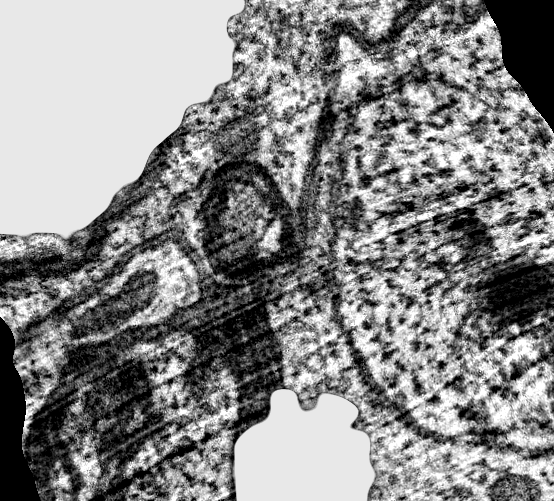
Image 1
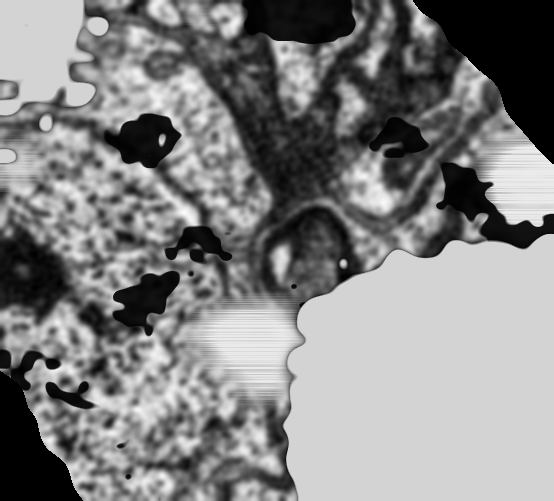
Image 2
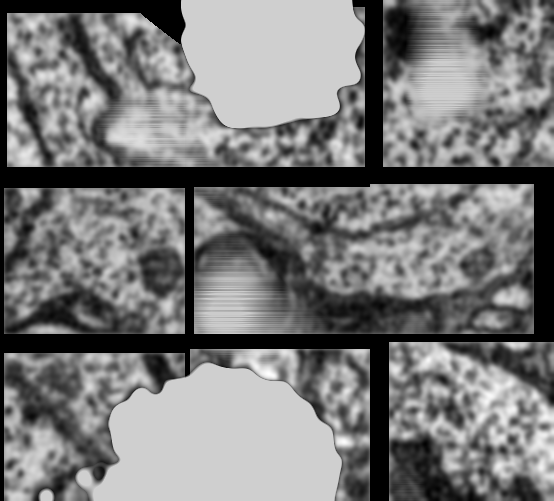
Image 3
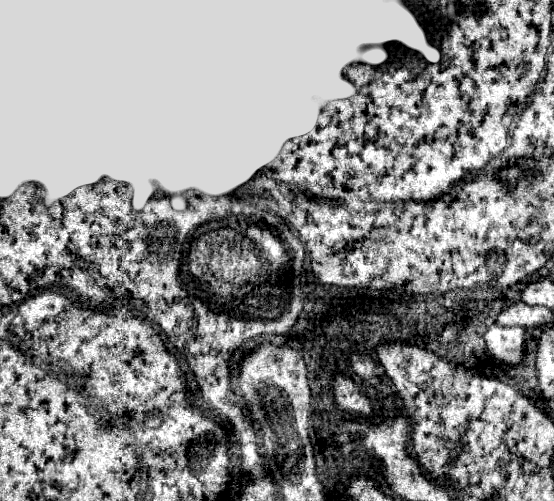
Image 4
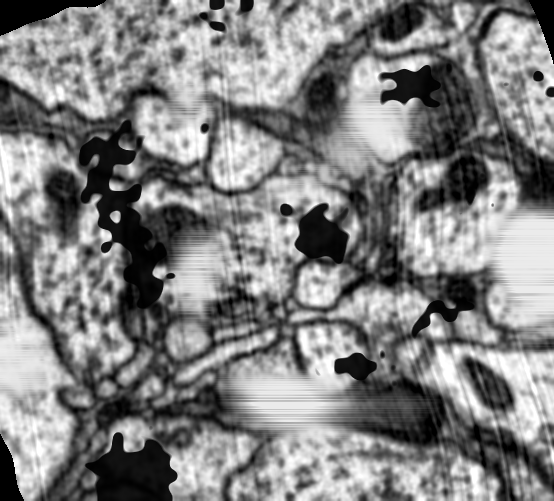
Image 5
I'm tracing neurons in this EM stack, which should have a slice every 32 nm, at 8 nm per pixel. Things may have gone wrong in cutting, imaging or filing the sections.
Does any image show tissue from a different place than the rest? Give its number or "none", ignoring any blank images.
5

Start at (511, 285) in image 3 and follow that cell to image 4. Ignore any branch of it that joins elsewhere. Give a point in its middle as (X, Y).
(545, 292)

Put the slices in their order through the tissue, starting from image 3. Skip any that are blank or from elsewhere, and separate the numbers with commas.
3, 1, 2, 4

